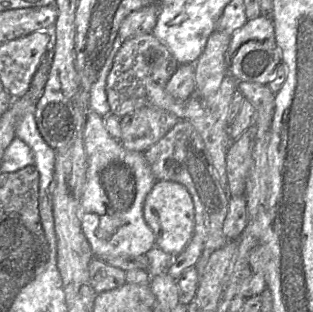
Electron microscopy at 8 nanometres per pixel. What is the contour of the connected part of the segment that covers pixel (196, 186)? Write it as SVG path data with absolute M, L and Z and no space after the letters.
M179 119L164 137L144 152L144 157L157 181L175 181L189 191L195 210L194 234L202 237L204 249L214 252L227 245L230 240L224 234L223 225L230 198L222 189L204 141L192 123Z

